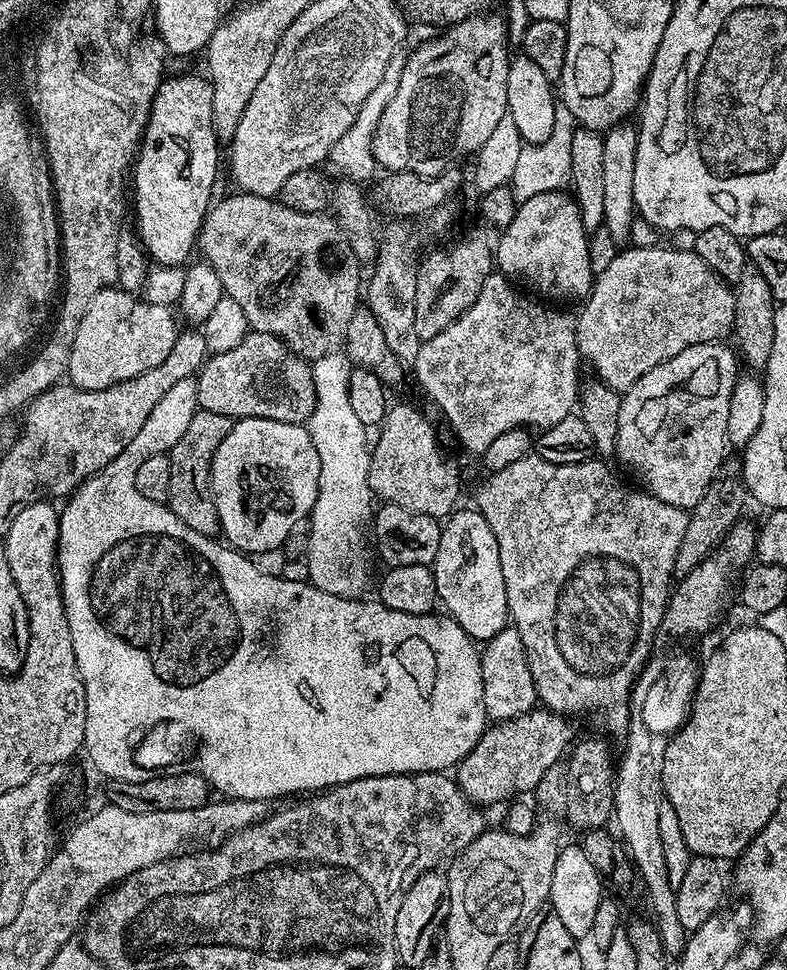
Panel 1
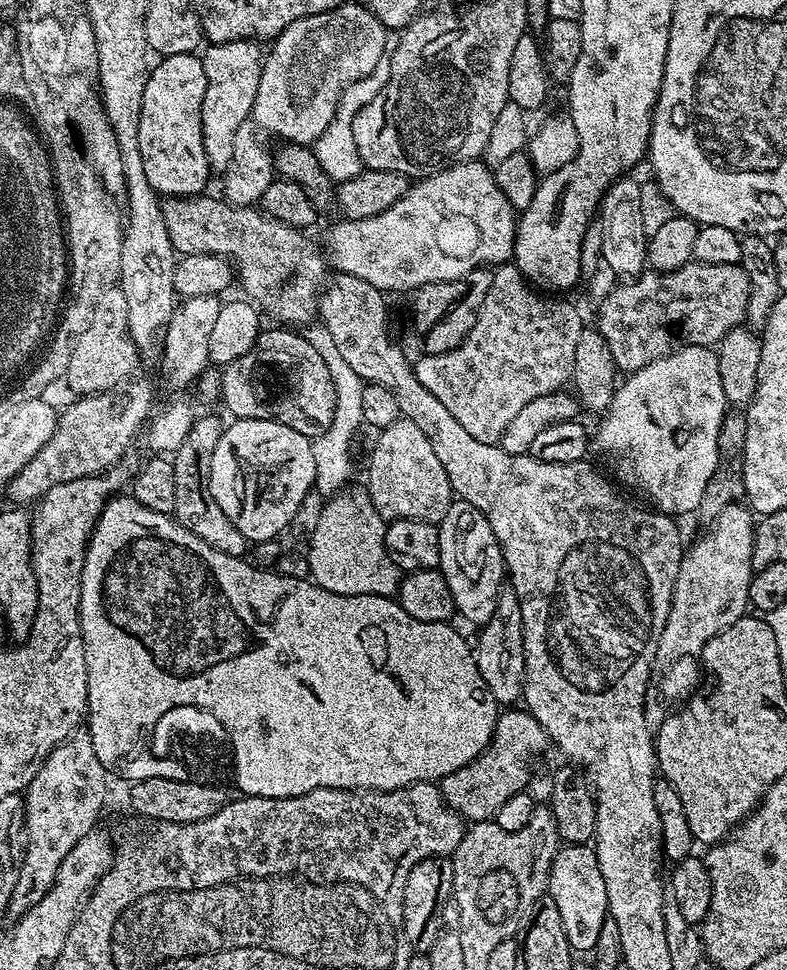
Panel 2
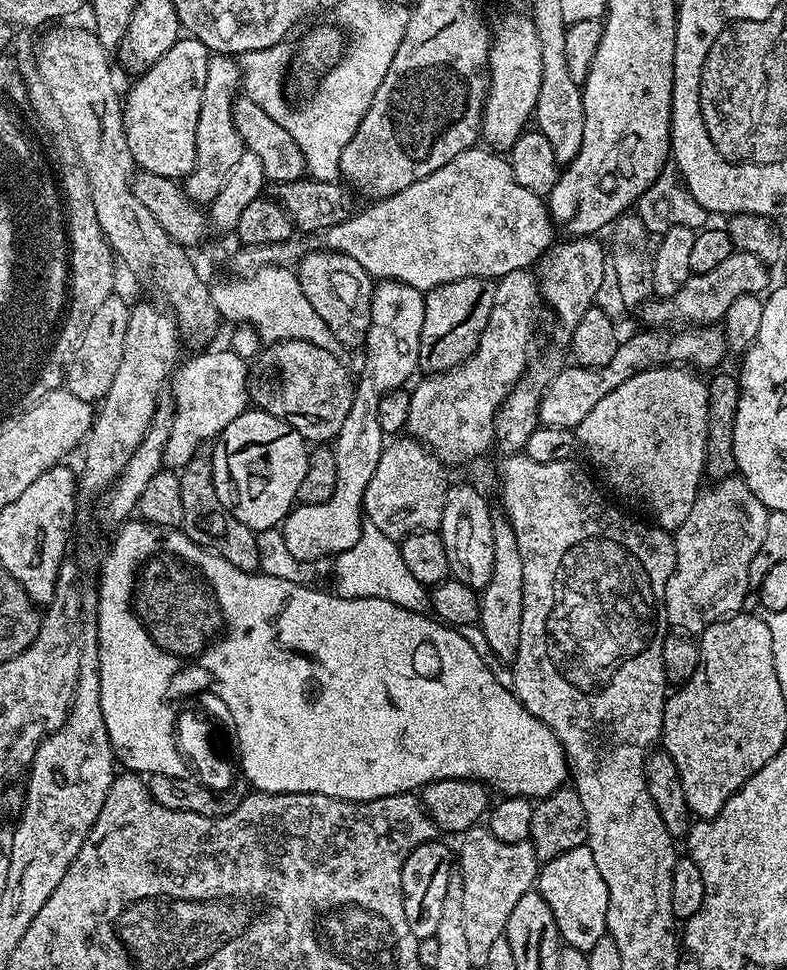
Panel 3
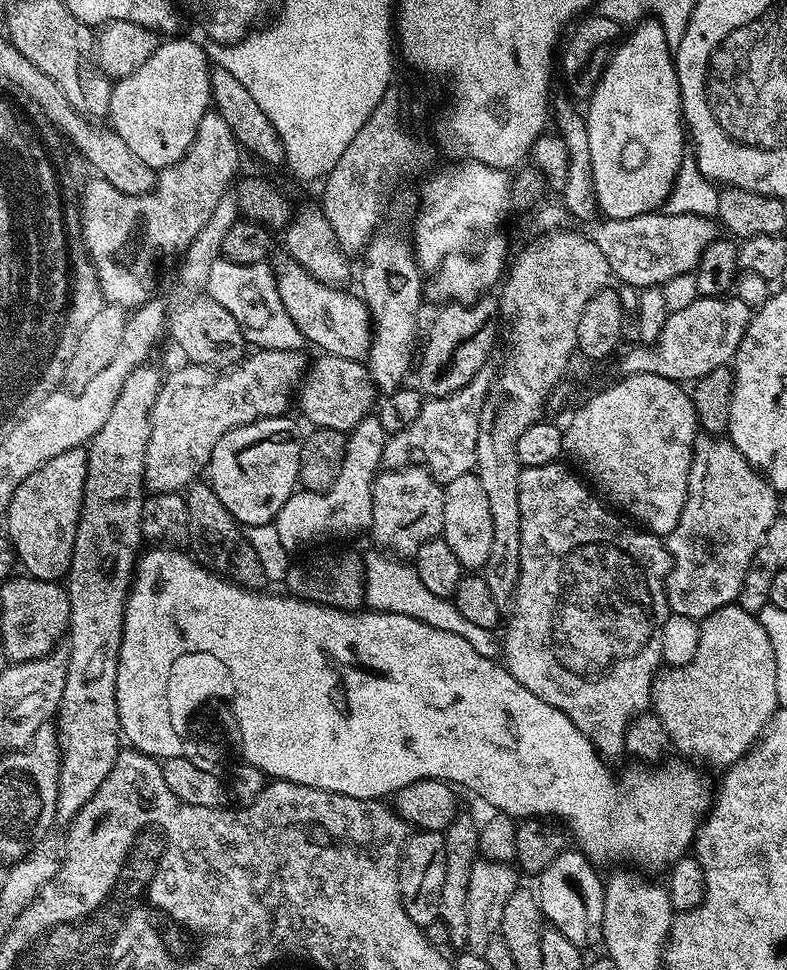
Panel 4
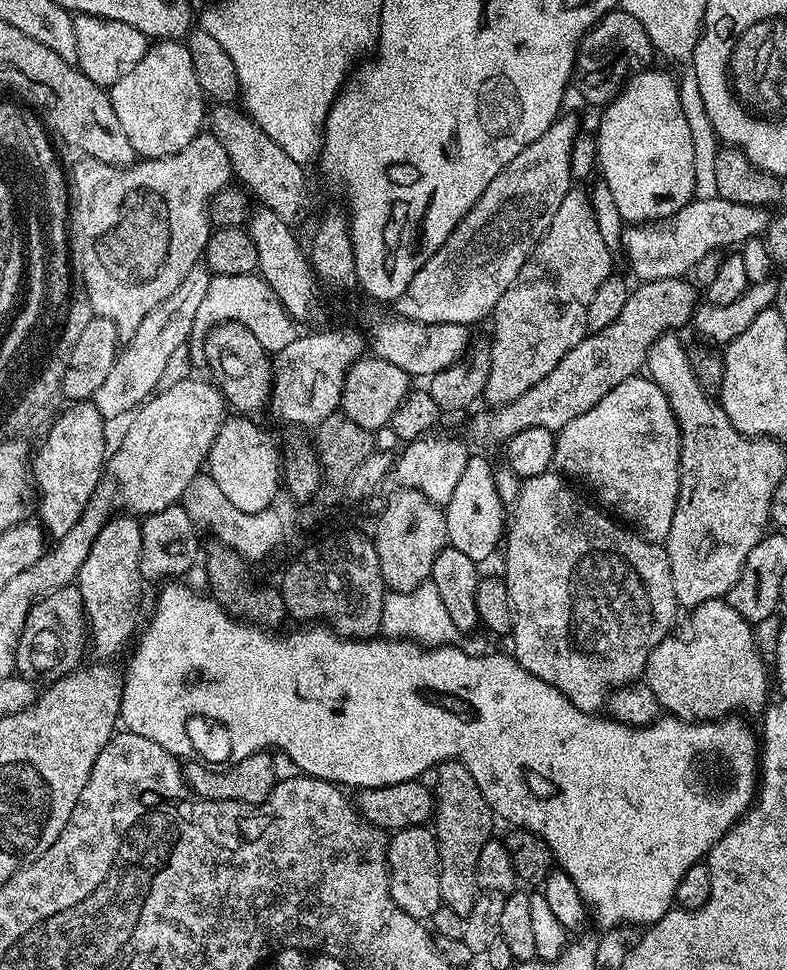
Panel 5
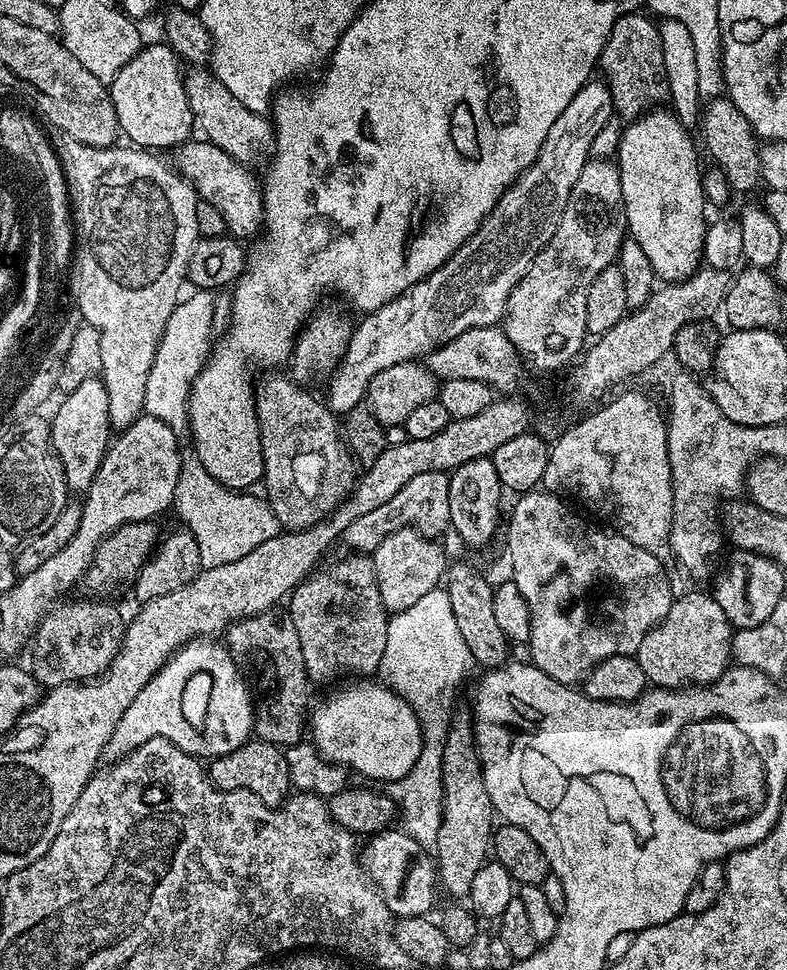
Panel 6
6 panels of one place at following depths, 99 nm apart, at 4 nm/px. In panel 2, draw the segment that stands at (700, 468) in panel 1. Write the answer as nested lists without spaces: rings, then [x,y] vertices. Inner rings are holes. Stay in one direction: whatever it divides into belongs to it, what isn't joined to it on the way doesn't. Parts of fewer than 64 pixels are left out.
[[[695,344],[694,346],[686,346],[678,348],[668,356],[660,356],[654,362],[650,362],[646,366],[642,366],[642,370],[631,373],[627,377],[628,380],[619,385],[616,391],[612,393],[612,401],[608,407],[608,411],[603,413],[600,429],[594,432],[594,444],[604,451],[606,459],[612,463],[612,468],[616,471],[615,479],[621,485],[625,484],[628,488],[633,488],[636,492],[645,492],[652,501],[651,507],[657,512],[665,512],[670,517],[681,518],[687,512],[695,513],[699,509],[702,502],[702,494],[706,490],[706,482],[710,482],[710,474],[714,474],[714,466],[718,462],[718,434],[720,427],[724,421],[726,411],[726,401],[724,399],[724,391],[722,390],[722,374],[718,374],[718,358],[715,351],[711,347],[703,344]]]

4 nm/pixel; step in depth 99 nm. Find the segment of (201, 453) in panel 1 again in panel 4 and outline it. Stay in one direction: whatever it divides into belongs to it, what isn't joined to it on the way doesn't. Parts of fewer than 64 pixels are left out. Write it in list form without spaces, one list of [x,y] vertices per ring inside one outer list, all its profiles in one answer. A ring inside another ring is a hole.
[[[193,482],[188,485],[184,496],[186,506],[190,510],[190,530],[188,535],[191,543],[196,543],[199,559],[205,565],[211,566],[219,572],[225,580],[239,584],[242,588],[260,590],[269,583],[266,570],[262,570],[262,562],[248,541],[248,533],[222,506],[218,494],[214,494],[211,484],[207,482]]]

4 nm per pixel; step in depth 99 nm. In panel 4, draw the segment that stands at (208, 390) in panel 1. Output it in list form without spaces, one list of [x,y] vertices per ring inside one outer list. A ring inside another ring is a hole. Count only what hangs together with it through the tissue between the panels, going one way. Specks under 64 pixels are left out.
[[[327,354],[311,361],[306,379],[298,392],[298,404],[304,416],[316,428],[333,428],[348,434],[377,407],[378,384],[359,360],[347,360]]]

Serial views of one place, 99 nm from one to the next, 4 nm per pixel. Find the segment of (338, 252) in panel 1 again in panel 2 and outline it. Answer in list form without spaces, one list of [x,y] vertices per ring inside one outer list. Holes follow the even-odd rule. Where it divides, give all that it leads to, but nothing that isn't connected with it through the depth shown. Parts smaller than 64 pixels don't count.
[[[201,194],[198,196],[181,196],[168,198],[160,205],[166,230],[170,234],[172,249],[181,257],[188,255],[218,255],[225,256],[232,262],[235,269],[235,279],[244,287],[243,295],[253,301],[265,317],[273,316],[273,321],[284,326],[300,326],[315,321],[318,316],[318,301],[326,284],[324,268],[326,256],[316,249],[314,241],[299,228],[291,228],[277,220],[265,216],[256,206],[241,206],[229,204],[223,198]],[[292,276],[292,284],[284,284]],[[268,315],[268,316],[267,316]]]

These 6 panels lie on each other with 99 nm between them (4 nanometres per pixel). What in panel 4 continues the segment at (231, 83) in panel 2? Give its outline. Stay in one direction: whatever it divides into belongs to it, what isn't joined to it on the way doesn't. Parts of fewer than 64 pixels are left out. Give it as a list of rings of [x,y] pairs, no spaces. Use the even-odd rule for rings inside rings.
[[[210,110],[202,118],[194,134],[194,142],[188,147],[188,153],[177,164],[159,169],[153,191],[135,196],[116,190],[114,186],[110,186],[110,182],[99,178],[89,179],[85,183],[80,198],[78,230],[84,234],[82,243],[92,258],[100,279],[100,289],[107,303],[132,310],[155,293],[152,291],[156,288],[156,272],[151,264],[159,256],[179,257],[190,246],[190,242],[194,242],[198,230],[202,230],[202,226],[206,226],[210,219],[210,214],[214,214],[214,206],[218,206],[218,202],[233,187],[241,171],[240,156],[242,157],[242,149],[236,143],[230,126],[226,126],[226,121],[215,110]]]

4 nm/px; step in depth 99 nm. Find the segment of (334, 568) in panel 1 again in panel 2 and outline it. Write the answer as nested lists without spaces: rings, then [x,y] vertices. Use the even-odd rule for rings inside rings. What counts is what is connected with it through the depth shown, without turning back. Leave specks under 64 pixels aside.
[[[318,326],[312,333],[312,341],[317,352],[322,355],[324,360],[334,362],[334,375],[336,378],[336,410],[334,412],[334,422],[322,435],[312,440],[312,449],[314,450],[314,466],[316,467],[315,490],[321,493],[325,498],[331,498],[341,491],[349,483],[352,476],[352,439],[356,436],[356,431],[362,428],[364,419],[362,418],[362,390],[365,381],[350,370],[350,365],[344,361],[342,354],[339,353],[338,346],[334,343],[324,327]]]

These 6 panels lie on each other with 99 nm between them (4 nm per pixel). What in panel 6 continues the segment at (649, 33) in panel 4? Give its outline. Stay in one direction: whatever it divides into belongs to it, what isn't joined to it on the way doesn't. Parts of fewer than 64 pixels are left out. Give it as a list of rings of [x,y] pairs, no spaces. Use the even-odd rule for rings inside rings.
[[[648,110],[644,115],[637,116],[620,133],[620,147],[616,150],[614,163],[620,169],[622,184],[622,220],[626,225],[626,232],[634,242],[638,242],[646,257],[650,260],[655,275],[664,282],[685,280],[693,276],[697,268],[701,267],[701,252],[704,246],[706,219],[704,220],[704,197],[702,167],[696,157],[698,144],[692,141],[687,127],[680,124],[676,113],[672,110]]]

